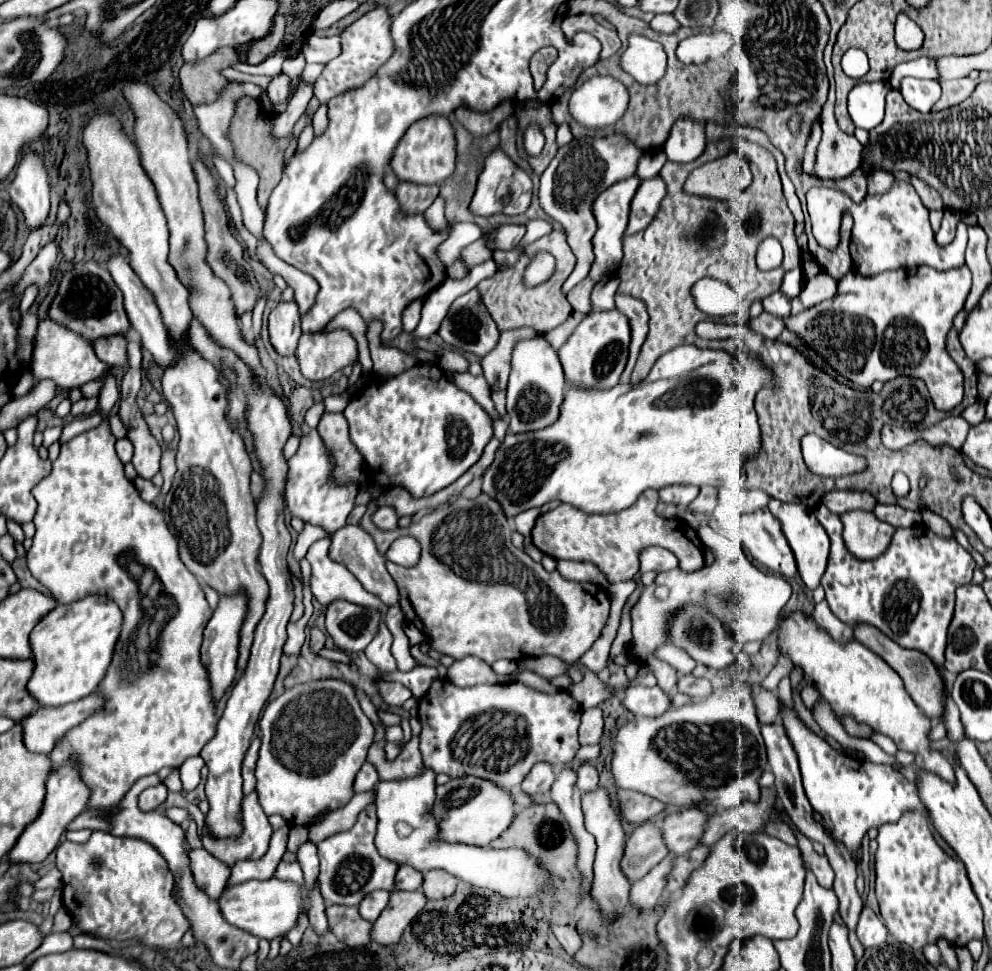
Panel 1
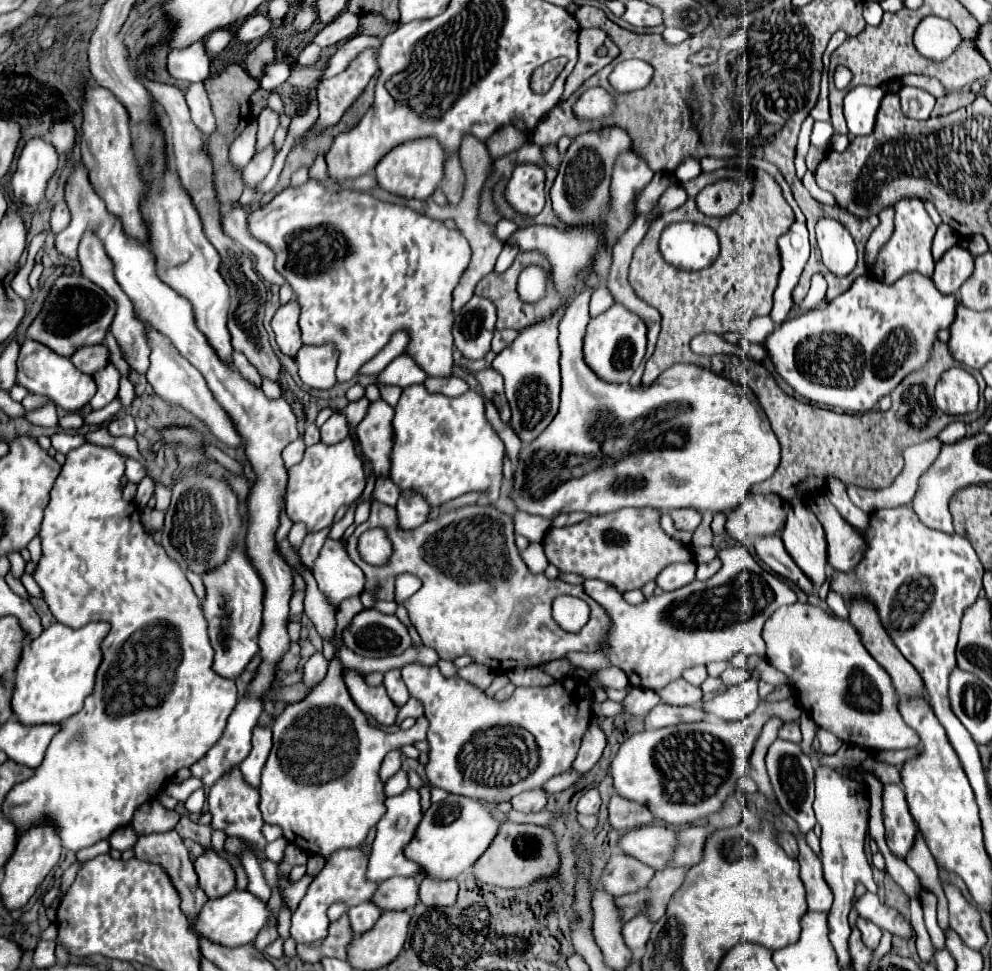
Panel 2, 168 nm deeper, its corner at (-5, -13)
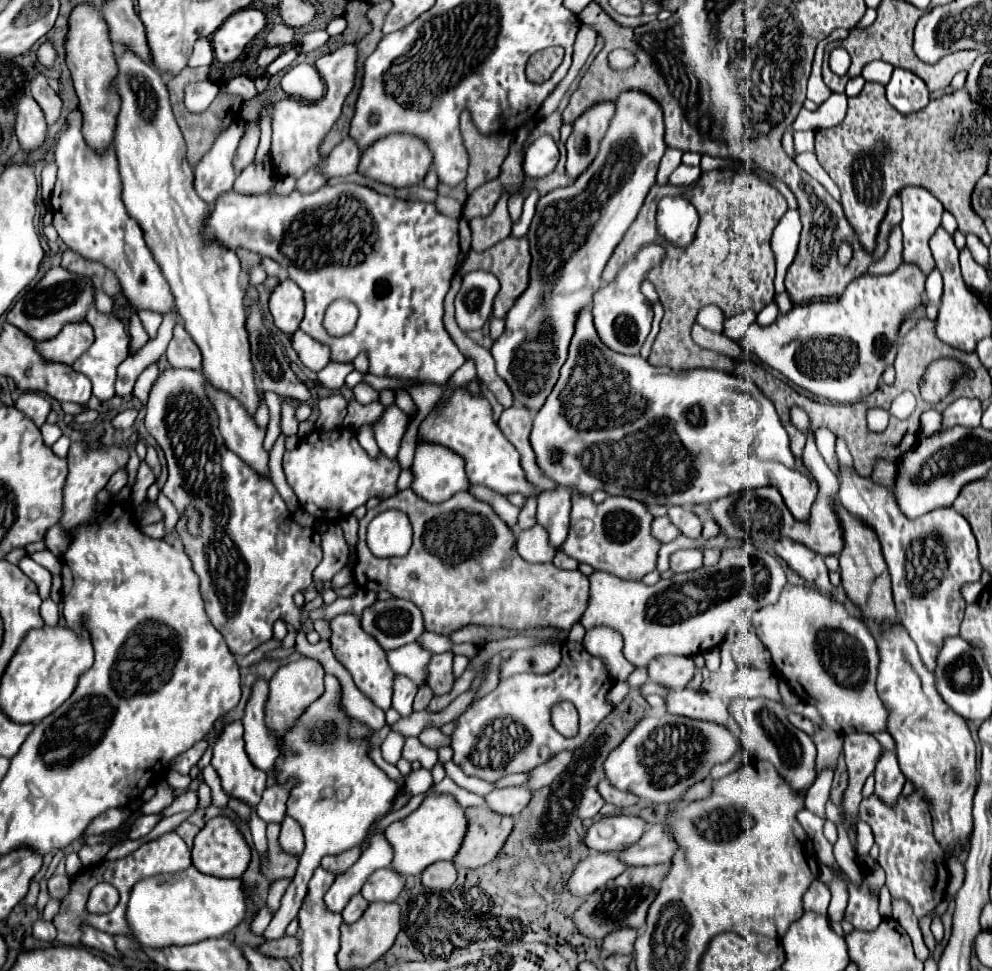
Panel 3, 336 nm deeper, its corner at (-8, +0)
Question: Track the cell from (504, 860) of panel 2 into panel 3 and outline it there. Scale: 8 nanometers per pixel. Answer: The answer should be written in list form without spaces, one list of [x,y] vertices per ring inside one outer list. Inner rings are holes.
[[[467,808],[469,832],[463,840],[455,864],[463,868],[481,868],[499,858],[507,836],[513,832],[513,816],[497,816],[491,808]]]

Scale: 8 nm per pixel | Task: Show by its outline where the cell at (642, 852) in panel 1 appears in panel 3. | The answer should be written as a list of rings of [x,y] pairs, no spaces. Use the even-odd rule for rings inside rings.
[[[593,852],[589,858],[577,864],[573,876],[567,882],[567,888],[575,896],[587,896],[625,870],[627,864],[619,862],[619,856],[615,852]]]

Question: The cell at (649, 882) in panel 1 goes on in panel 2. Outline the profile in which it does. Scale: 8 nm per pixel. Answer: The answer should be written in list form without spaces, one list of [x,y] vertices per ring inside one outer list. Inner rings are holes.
[[[634,917],[622,927],[622,939],[632,951],[642,951],[652,931],[652,923],[646,917]]]

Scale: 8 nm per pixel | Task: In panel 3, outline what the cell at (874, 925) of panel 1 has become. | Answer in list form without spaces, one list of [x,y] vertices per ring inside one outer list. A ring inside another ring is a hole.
[[[875,866],[864,874],[861,888],[849,884],[849,904],[845,910],[845,920],[849,920],[857,930],[875,930],[883,922],[878,906],[879,892],[885,879],[884,870]]]

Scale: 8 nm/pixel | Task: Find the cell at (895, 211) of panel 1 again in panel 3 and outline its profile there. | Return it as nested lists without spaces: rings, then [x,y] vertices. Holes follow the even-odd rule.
[[[907,186],[899,196],[903,200],[903,262],[913,262],[929,274],[935,266],[929,240],[941,224],[943,204],[919,186]]]

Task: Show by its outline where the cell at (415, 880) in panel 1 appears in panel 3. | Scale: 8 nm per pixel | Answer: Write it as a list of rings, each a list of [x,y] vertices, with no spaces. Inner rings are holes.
[[[383,868],[369,876],[361,888],[361,894],[367,902],[395,902],[399,892],[403,892],[403,882],[405,878],[399,876],[399,872],[393,868]]]

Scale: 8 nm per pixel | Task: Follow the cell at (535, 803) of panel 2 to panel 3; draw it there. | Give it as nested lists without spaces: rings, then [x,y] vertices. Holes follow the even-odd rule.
[[[509,786],[501,790],[493,790],[485,796],[491,810],[507,816],[519,816],[519,812],[531,802],[533,792],[525,786]]]

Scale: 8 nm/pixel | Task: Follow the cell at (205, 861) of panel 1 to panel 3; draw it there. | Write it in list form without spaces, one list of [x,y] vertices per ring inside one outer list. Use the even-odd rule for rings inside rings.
[[[213,818],[205,824],[205,828],[195,836],[195,846],[193,846],[193,866],[209,876],[219,876],[219,878],[241,878],[245,872],[247,864],[251,860],[251,850],[245,842],[245,838],[239,834],[235,824],[227,818]]]

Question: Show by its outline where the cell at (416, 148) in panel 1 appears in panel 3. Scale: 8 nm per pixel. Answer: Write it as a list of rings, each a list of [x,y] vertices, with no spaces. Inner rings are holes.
[[[391,134],[375,144],[371,144],[367,150],[361,152],[361,162],[359,162],[359,172],[367,178],[373,178],[377,182],[403,188],[403,186],[417,186],[423,182],[423,176],[427,174],[429,166],[433,164],[431,150],[423,140],[411,134]]]

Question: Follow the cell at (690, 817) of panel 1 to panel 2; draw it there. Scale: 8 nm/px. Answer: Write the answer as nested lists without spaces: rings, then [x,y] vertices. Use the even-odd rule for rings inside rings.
[[[644,825],[638,829],[632,829],[628,833],[624,833],[618,841],[618,849],[638,861],[642,861],[644,865],[652,865],[654,869],[664,869],[668,863],[668,857],[672,855],[672,845],[676,845],[676,829],[670,827],[662,827],[662,825]]]

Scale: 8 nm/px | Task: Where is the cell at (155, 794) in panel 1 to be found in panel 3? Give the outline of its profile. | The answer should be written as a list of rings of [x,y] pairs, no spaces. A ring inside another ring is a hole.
[[[187,790],[187,792],[181,792],[181,794],[177,794],[175,796],[175,800],[161,812],[161,816],[163,818],[167,818],[167,816],[171,816],[171,814],[177,814],[177,812],[183,812],[183,810],[187,810],[187,812],[193,812],[197,808],[197,794],[195,792],[191,792],[191,790]]]

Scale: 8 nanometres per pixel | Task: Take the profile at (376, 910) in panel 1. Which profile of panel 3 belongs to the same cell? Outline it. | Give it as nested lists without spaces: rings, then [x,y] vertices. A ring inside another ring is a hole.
[[[355,894],[355,896],[349,900],[349,904],[345,906],[345,910],[341,912],[341,914],[343,914],[343,922],[351,924],[351,922],[359,920],[359,916],[363,916],[363,912],[367,910],[367,904],[369,904],[369,902],[363,900],[361,894]]]

